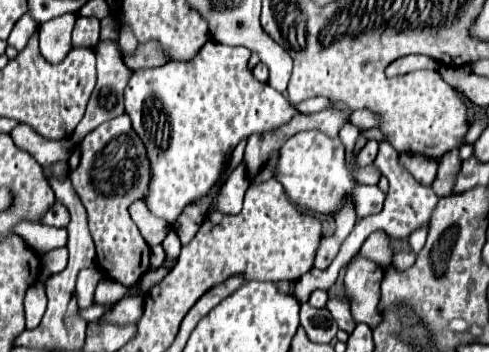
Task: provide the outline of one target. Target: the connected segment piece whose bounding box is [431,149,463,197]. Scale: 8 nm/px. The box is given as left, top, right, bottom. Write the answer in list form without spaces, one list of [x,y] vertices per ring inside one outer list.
[[[453,149],[449,151],[443,161],[439,163],[439,171],[437,171],[437,177],[433,181],[433,191],[443,197],[443,195],[451,195],[453,187],[455,187],[455,181],[457,181],[457,175],[461,171],[461,157],[459,157],[459,149]]]

